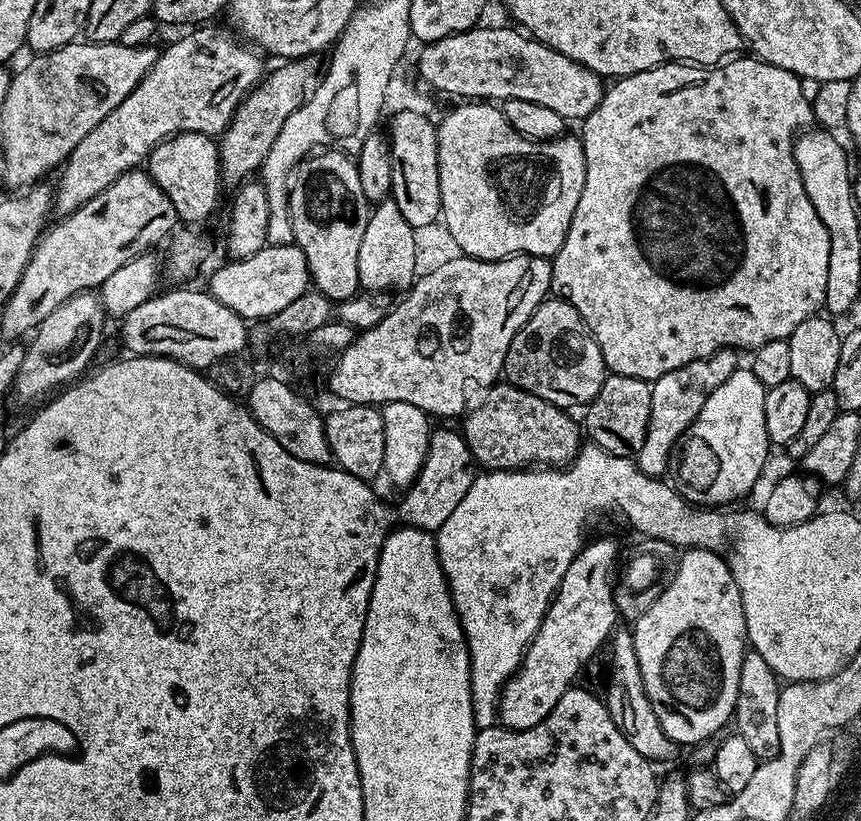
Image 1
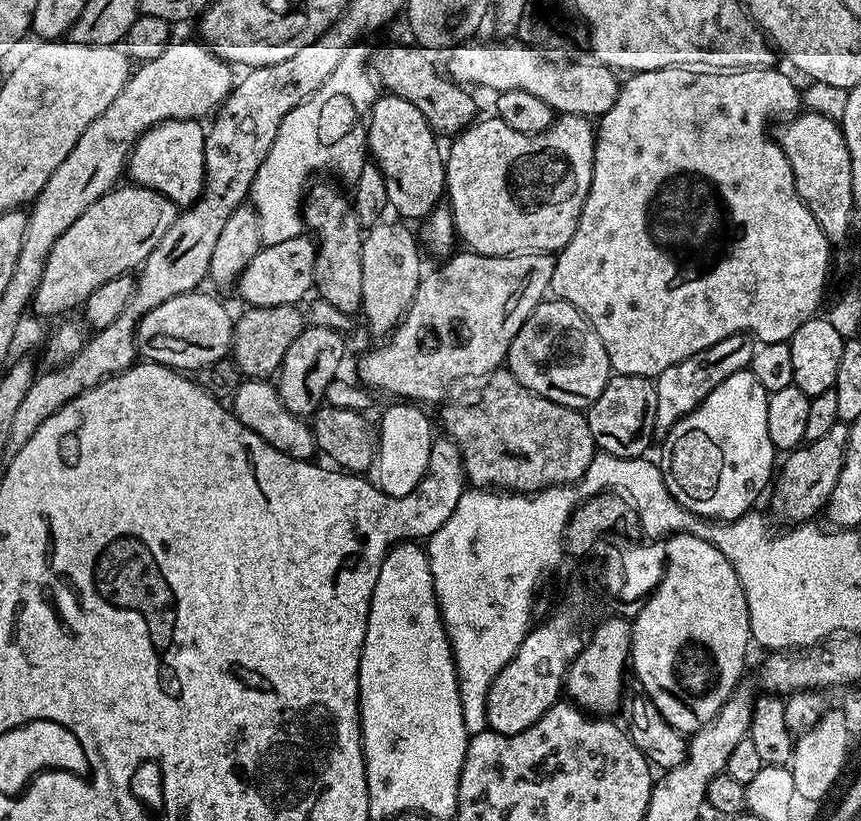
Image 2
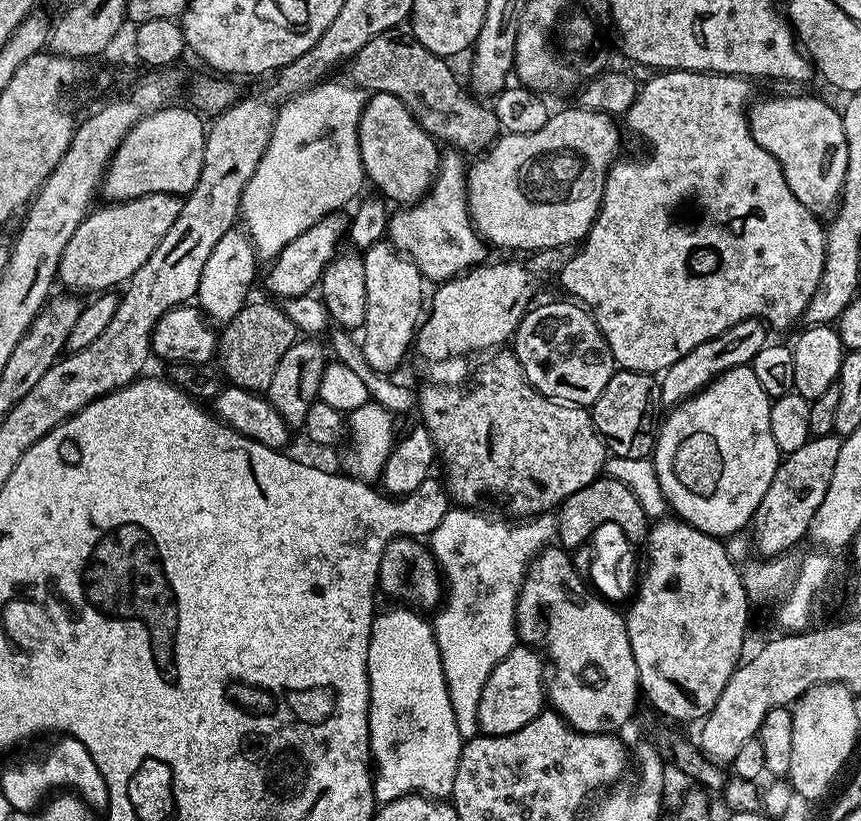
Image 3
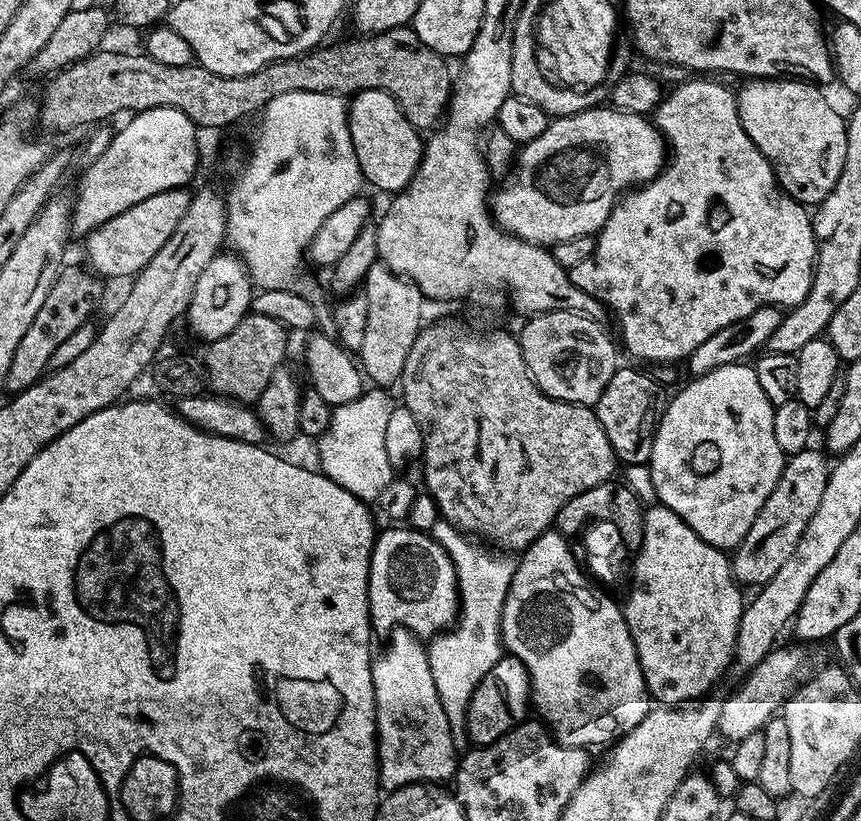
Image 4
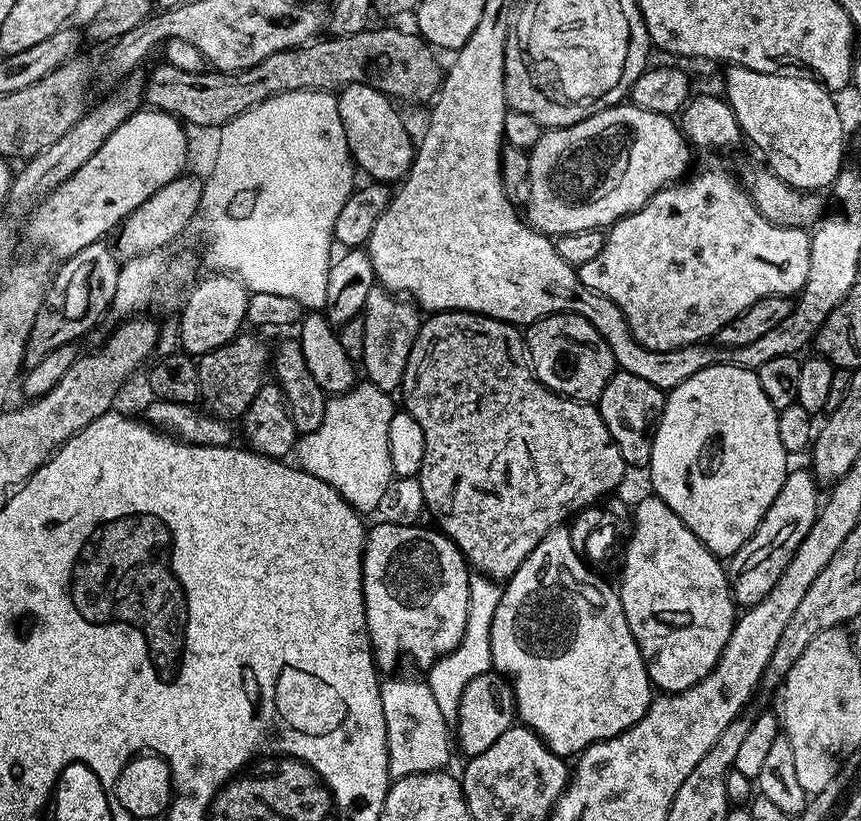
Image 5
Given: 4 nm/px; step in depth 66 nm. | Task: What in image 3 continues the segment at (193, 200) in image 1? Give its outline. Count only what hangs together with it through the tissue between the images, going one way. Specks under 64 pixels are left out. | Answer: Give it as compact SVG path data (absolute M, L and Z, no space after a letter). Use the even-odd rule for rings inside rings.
M169 106L142 117L130 134L122 138L104 171L102 196L105 201L133 200L159 192L183 198L194 190L198 174L202 174L206 124L191 107L176 107Z

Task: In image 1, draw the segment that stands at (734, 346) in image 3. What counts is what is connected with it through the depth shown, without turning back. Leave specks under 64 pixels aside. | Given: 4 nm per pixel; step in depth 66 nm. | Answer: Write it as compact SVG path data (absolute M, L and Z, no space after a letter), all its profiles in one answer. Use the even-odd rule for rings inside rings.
M719 348L714 354L702 358L698 362L686 362L686 366L678 366L678 370L670 370L670 374L662 374L662 378L651 381L650 394L650 426L646 430L646 442L642 442L642 450L634 457L642 474L657 478L669 471L670 461L677 451L684 432L702 414L702 406L706 406L706 398L730 378L737 368L741 367L741 353L735 348Z

